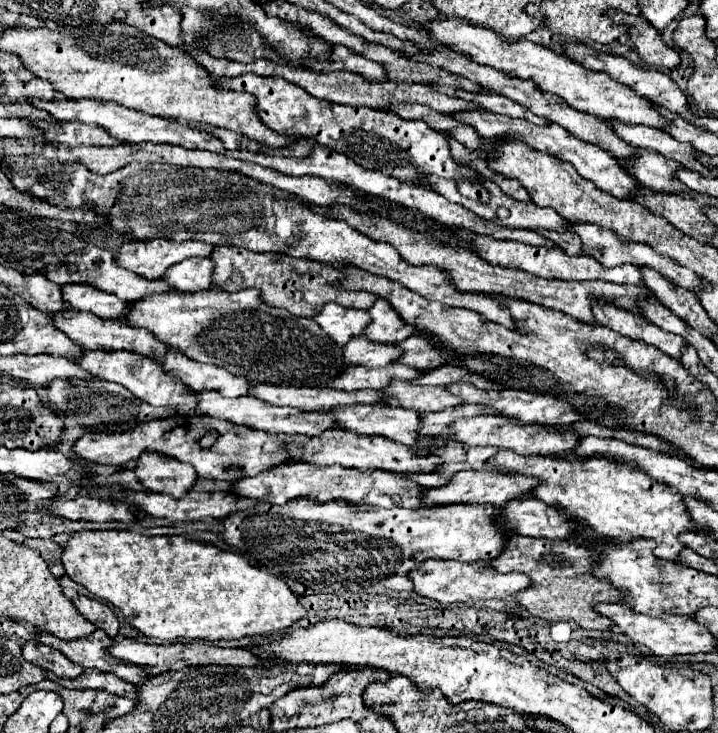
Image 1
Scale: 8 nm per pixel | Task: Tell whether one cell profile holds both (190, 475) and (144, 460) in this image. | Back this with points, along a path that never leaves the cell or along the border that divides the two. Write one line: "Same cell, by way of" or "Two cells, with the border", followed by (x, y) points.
Same cell, by way of (167, 466)

